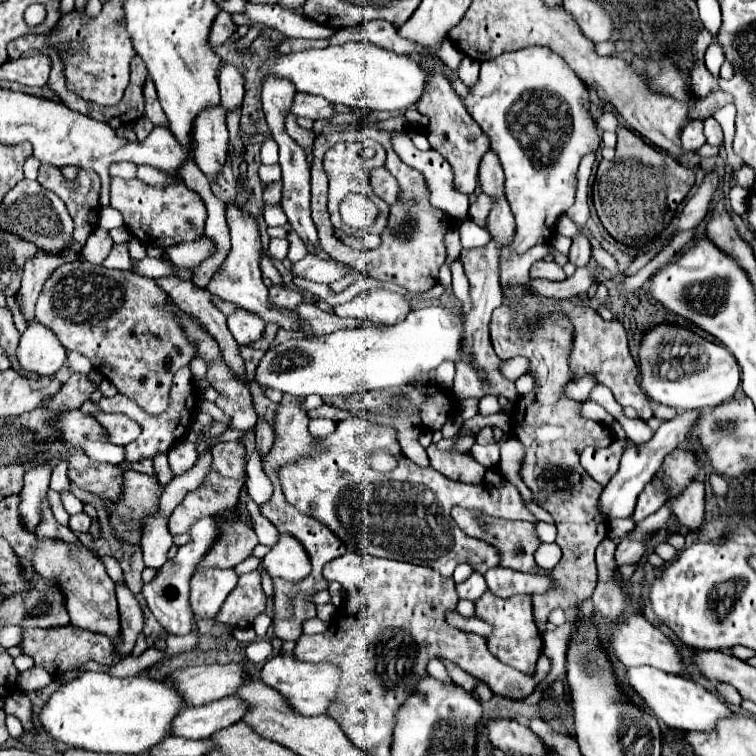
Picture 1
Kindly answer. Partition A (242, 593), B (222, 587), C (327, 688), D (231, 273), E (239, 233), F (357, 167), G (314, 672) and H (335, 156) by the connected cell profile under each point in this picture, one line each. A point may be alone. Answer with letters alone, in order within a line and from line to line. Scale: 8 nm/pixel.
A
B
C G
D E
F H

